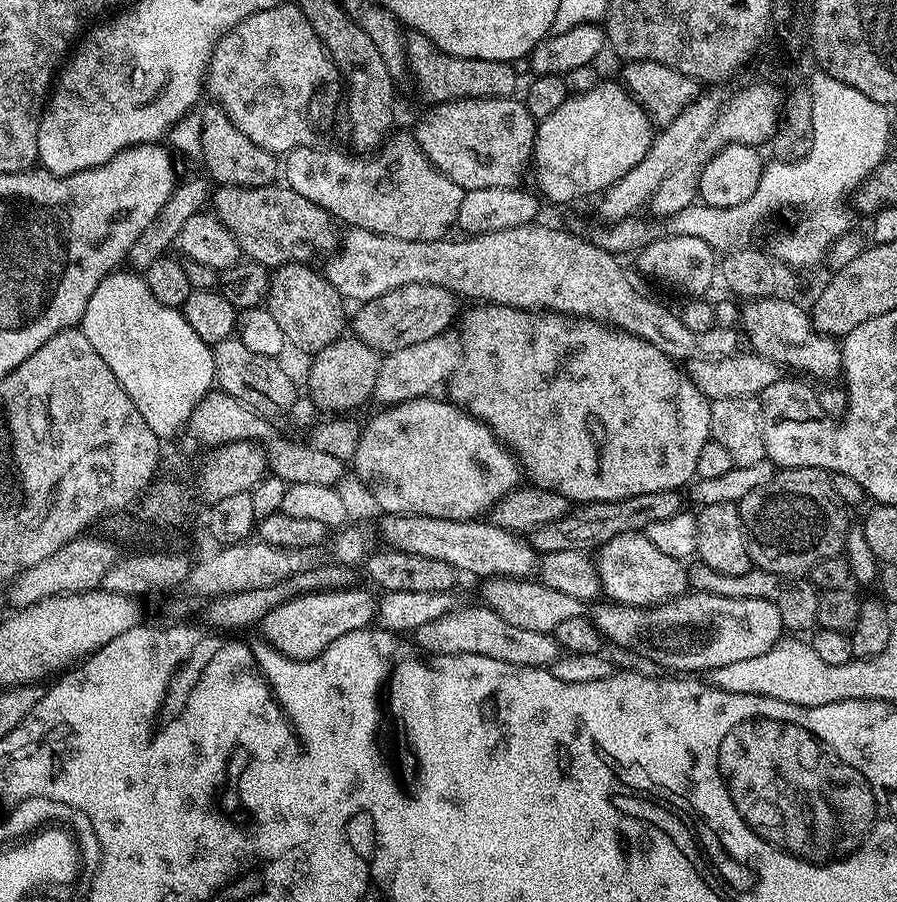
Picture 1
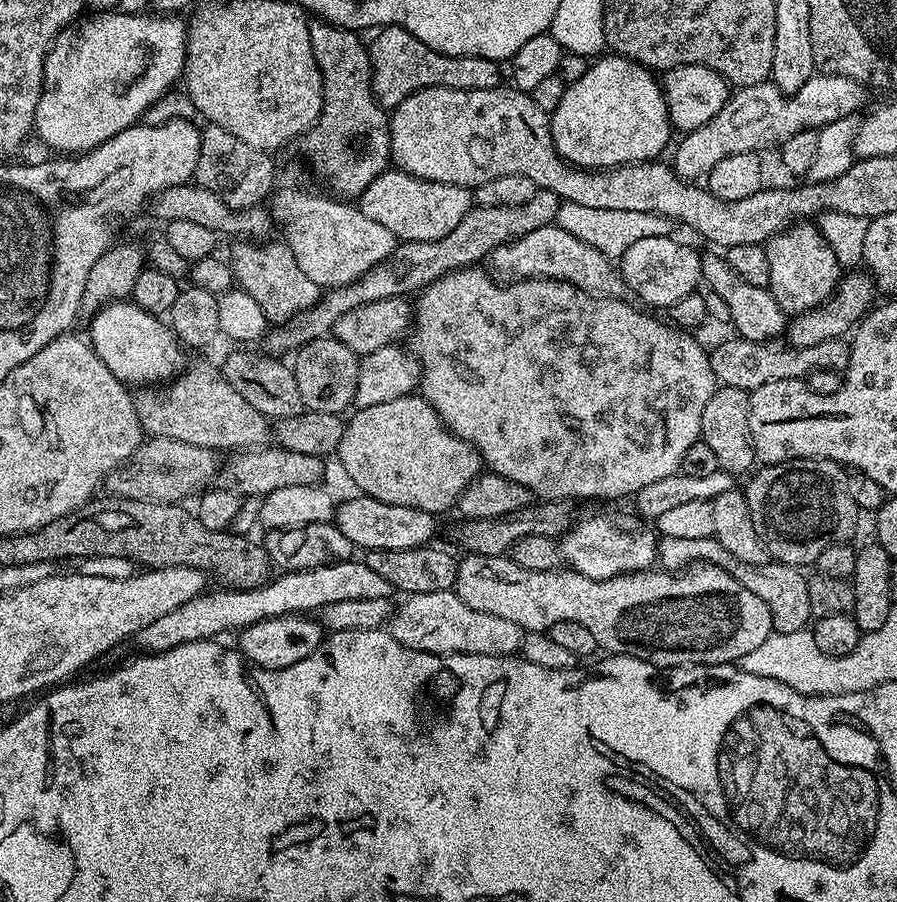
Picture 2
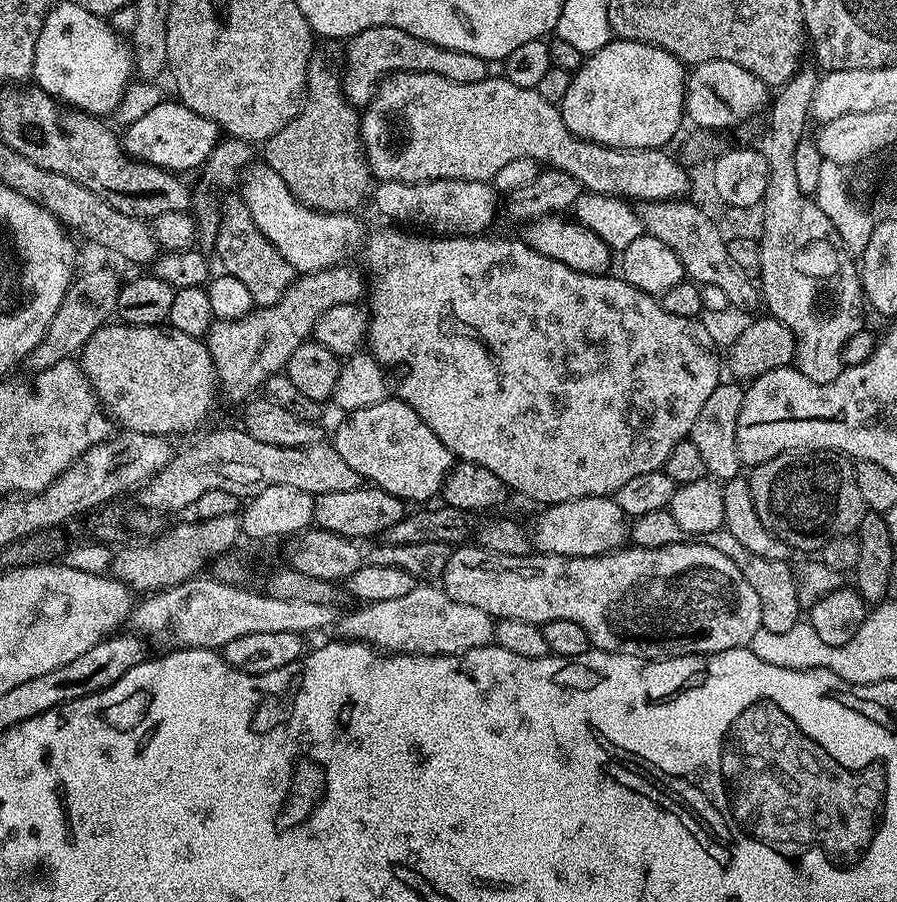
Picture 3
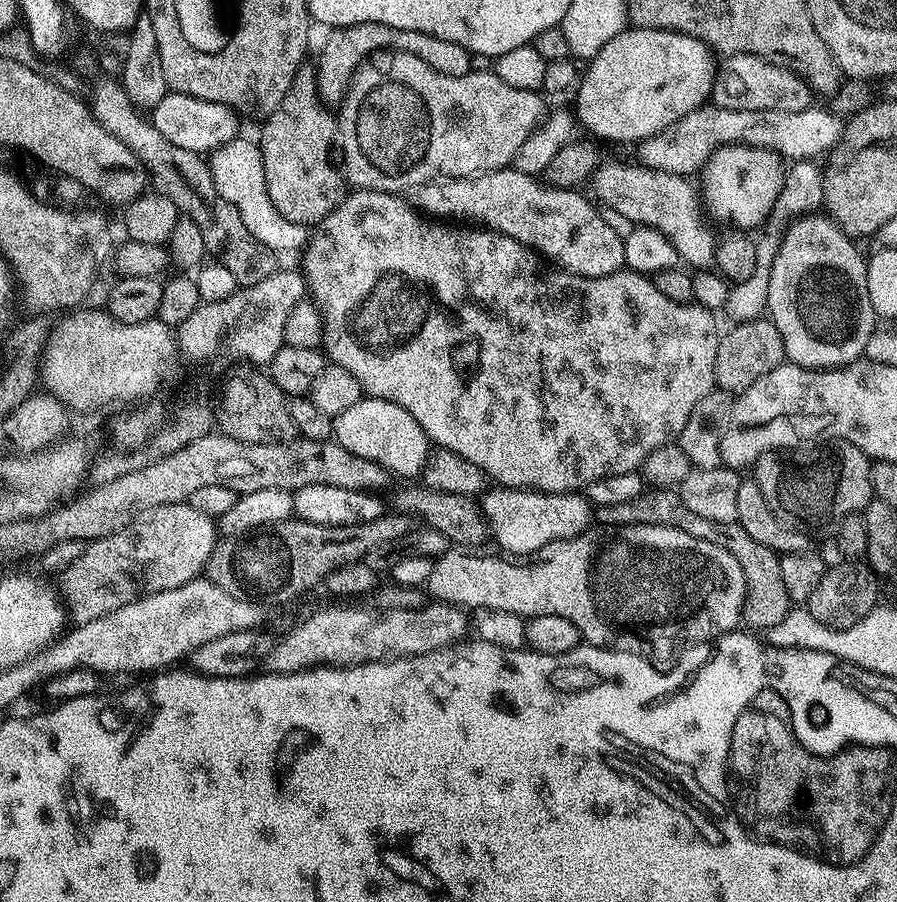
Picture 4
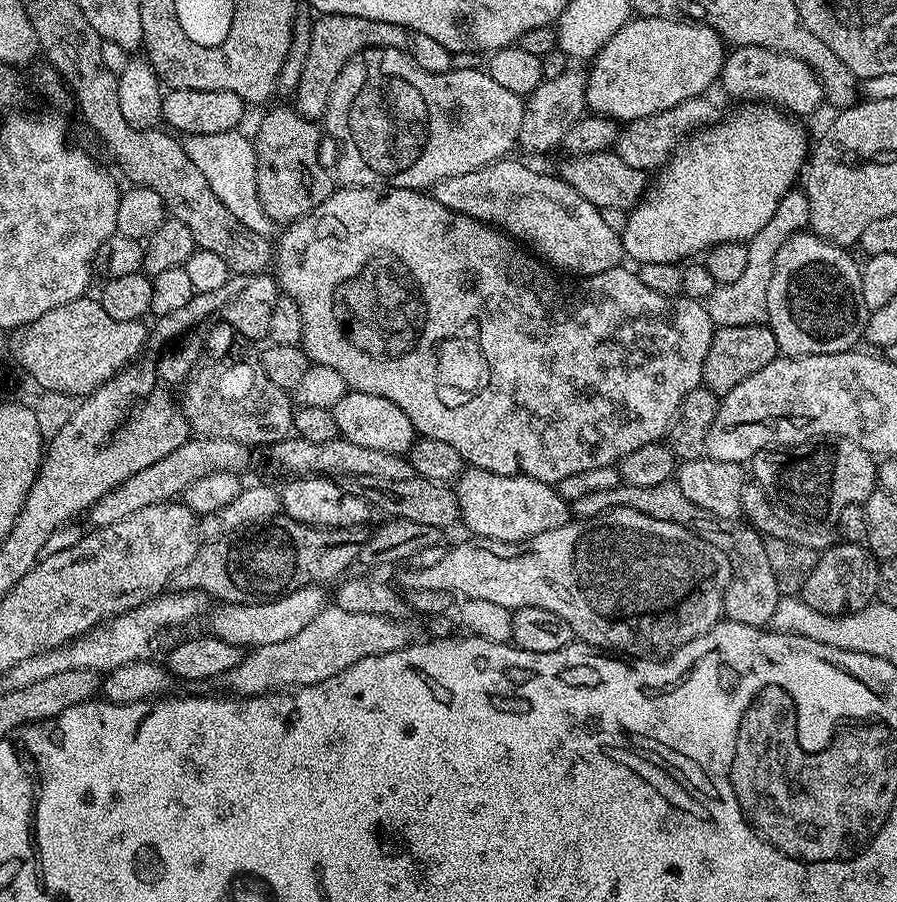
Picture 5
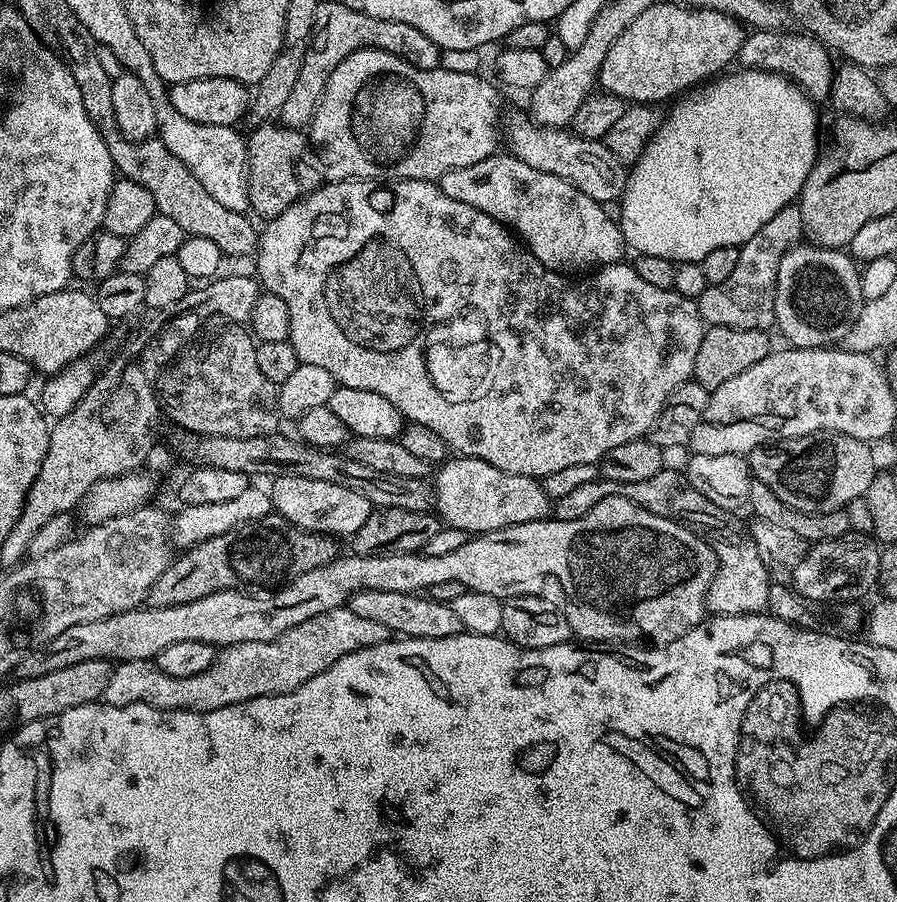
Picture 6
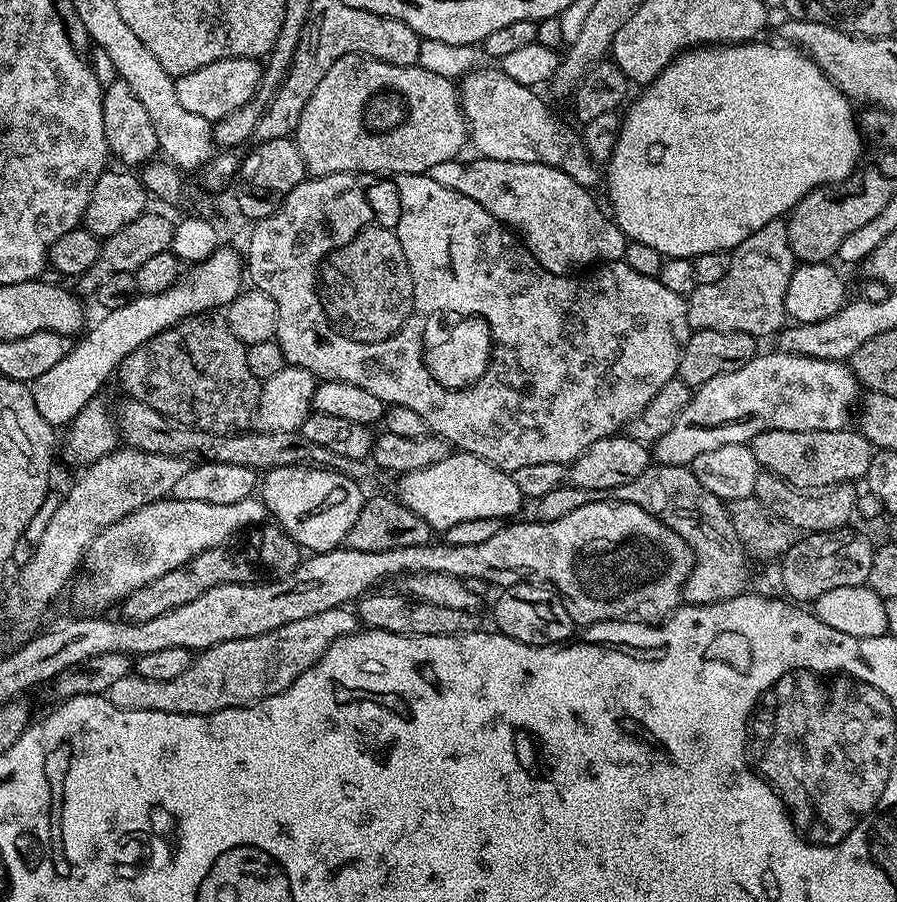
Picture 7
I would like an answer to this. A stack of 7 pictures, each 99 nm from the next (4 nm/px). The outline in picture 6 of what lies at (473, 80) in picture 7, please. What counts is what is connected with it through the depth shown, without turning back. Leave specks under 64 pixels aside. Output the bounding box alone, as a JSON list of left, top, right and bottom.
[507,112,626,205]

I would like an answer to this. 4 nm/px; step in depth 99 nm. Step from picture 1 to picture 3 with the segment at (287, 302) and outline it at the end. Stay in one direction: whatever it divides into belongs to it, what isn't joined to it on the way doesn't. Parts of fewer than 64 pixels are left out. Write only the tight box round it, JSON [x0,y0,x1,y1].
[214,198,298,308]

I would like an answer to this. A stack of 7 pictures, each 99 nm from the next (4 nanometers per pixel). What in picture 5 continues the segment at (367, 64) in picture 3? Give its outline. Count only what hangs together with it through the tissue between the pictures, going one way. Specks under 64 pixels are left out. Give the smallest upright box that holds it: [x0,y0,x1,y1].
[294,14,454,122]

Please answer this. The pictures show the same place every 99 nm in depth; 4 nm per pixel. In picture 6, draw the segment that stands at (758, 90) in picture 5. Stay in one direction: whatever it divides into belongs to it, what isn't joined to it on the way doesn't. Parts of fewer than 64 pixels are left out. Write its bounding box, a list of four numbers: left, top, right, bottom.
[739,31,834,101]

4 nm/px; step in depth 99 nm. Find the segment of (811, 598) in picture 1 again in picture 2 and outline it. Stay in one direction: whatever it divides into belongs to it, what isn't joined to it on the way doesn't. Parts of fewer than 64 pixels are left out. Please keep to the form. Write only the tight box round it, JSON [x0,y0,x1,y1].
[656,536,813,634]

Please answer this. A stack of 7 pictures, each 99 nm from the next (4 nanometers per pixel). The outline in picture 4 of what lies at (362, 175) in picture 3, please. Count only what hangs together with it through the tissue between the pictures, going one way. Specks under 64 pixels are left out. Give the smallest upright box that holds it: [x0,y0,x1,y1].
[258,62,346,226]

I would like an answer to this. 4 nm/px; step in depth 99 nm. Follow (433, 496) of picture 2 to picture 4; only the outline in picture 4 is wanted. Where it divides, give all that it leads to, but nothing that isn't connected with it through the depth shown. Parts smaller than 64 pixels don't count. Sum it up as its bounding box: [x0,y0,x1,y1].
[332,398,430,482]

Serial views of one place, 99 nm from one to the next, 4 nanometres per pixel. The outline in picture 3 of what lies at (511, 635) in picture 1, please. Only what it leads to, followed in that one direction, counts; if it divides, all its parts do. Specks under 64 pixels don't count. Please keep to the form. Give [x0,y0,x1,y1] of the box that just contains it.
[338,586,494,656]

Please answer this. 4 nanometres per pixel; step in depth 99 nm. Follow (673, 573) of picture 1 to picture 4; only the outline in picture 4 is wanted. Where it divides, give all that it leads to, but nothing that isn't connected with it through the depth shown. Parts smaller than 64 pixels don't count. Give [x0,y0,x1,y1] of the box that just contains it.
[482,486,594,557]

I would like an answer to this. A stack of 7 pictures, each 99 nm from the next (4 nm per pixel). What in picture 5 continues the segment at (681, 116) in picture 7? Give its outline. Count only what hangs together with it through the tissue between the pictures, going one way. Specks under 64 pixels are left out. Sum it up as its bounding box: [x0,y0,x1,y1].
[622,102,810,265]

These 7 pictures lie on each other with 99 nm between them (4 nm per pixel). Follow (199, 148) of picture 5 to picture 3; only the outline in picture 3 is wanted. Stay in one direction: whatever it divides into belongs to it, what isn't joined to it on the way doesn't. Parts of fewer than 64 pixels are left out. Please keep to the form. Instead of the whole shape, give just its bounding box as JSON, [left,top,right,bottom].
[242,162,366,273]

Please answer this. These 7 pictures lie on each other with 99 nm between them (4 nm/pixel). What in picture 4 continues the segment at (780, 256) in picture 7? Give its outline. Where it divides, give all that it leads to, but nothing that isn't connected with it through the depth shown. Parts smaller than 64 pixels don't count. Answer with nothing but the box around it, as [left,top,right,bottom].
[723,160,824,322]

